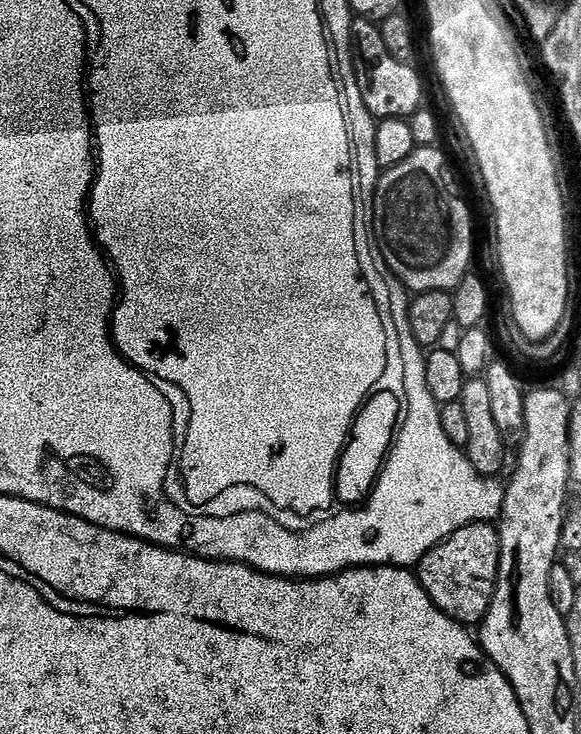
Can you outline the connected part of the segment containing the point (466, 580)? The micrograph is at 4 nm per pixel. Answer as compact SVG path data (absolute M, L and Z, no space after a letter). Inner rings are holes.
M491 523L468 524L431 548L418 565L420 584L446 615L465 626L483 621L496 595L500 575L500 534Z

